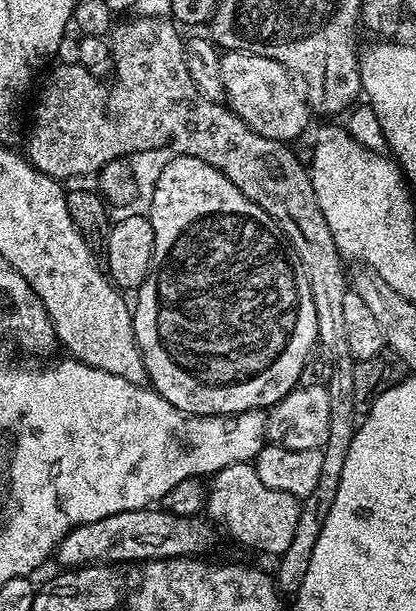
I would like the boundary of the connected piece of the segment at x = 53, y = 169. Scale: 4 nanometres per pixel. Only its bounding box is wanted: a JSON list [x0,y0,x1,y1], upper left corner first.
[26,16,358,595]

